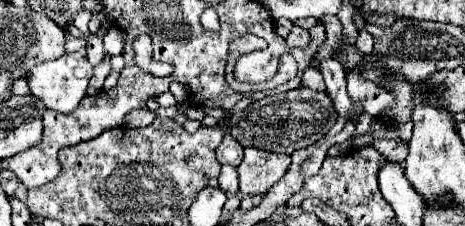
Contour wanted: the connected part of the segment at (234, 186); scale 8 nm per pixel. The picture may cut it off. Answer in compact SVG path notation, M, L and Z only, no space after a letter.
M222 166L222 174L218 178L219 187L226 194L236 194L238 192L238 176L236 176L236 168L232 166Z

